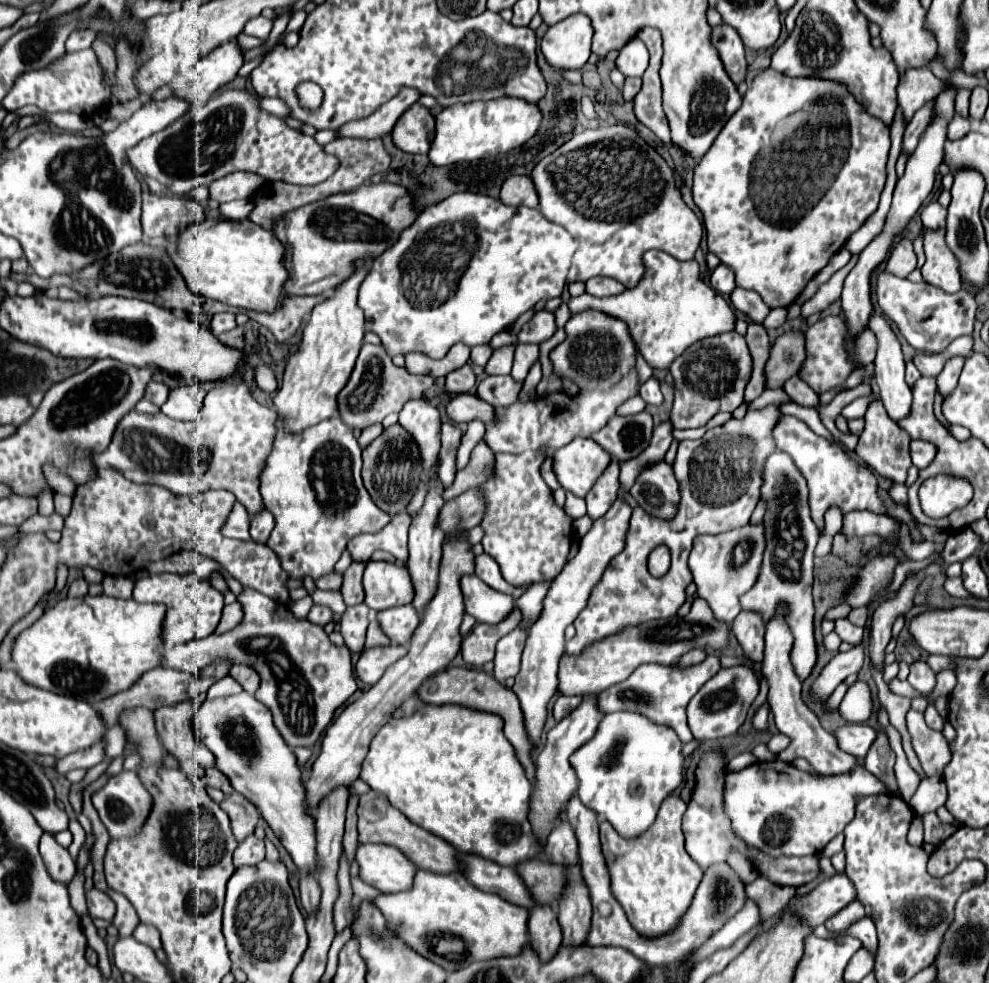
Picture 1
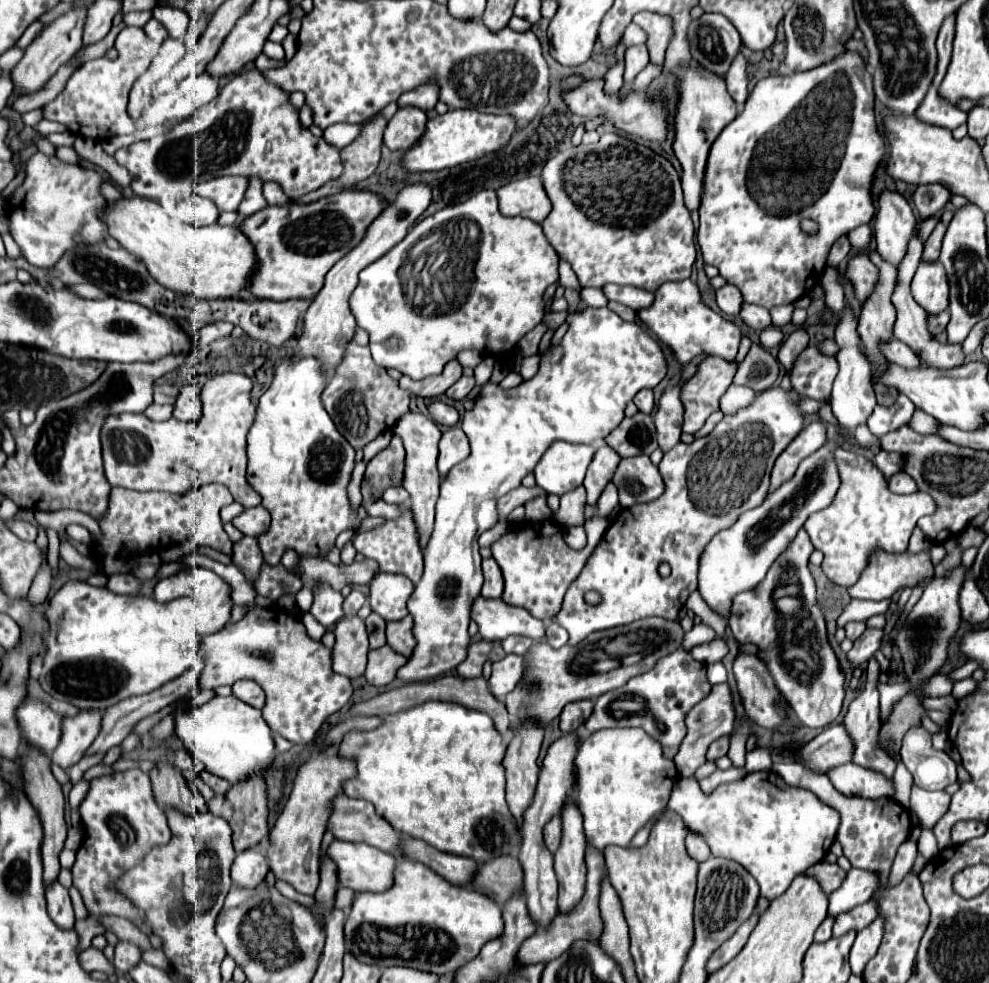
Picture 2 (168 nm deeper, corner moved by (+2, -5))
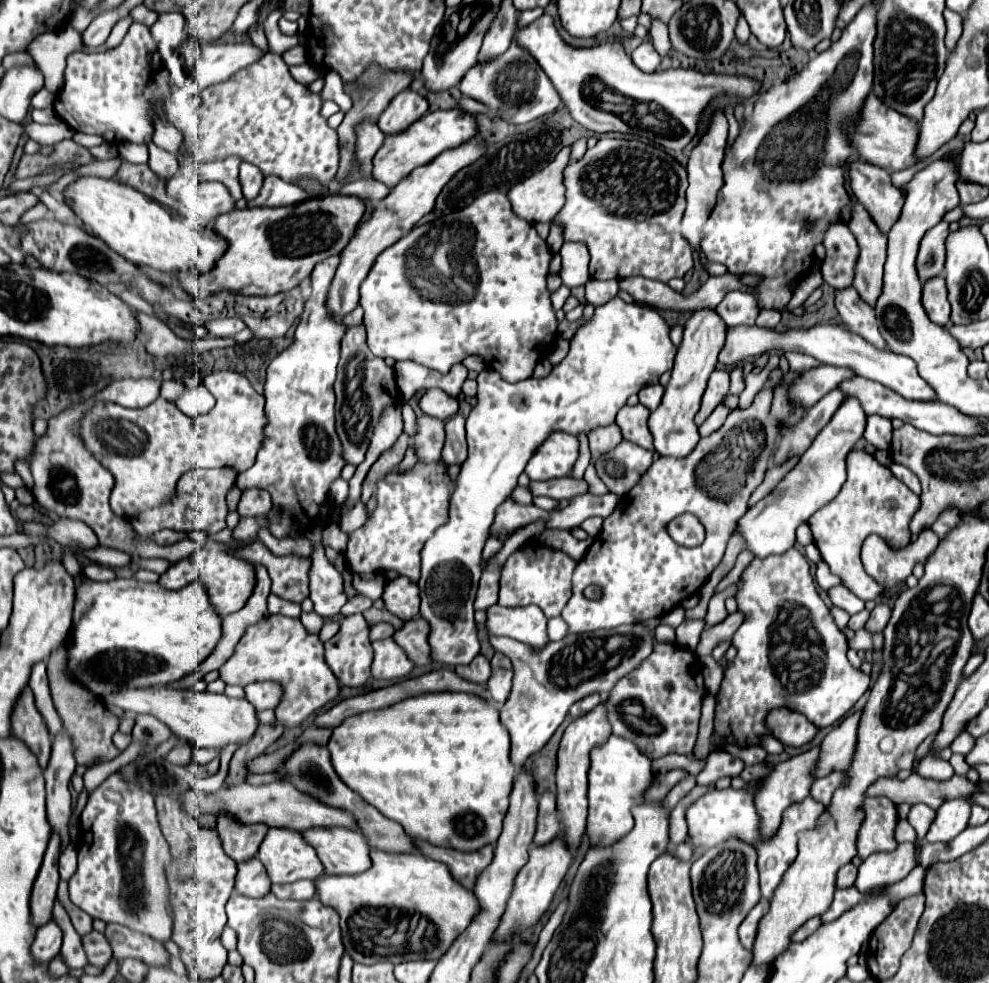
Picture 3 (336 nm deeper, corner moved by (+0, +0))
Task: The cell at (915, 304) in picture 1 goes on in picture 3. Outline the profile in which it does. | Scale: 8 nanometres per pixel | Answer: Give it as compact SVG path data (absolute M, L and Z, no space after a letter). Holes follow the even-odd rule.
M845 223L833 225L825 235L827 257L821 263L823 281L835 289L853 283L853 265L857 263L857 241Z

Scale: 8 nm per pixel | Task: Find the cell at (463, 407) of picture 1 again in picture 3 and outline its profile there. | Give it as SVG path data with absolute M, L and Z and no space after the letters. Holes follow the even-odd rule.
M427 389L425 395L421 397L419 401L421 409L431 415L431 417L437 417L441 421L447 421L449 417L457 415L457 409L459 409L459 403L457 399L453 399L451 395L447 395L445 391L441 389Z

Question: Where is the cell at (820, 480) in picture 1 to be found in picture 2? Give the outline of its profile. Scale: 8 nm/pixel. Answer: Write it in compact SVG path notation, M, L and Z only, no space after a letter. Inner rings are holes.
M839 448L835 456L839 462L841 488L835 502L827 510L807 518L805 530L809 532L813 546L825 554L821 564L825 576L831 582L847 588L859 580L871 550L883 548L887 552L905 552L917 520L933 514L935 502L931 502L931 496L923 492L915 492L911 496L891 492L883 472L859 452Z

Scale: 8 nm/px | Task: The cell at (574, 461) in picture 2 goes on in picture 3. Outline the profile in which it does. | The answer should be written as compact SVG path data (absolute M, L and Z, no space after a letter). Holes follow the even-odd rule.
M561 431L551 433L525 467L529 479L567 477L579 457L579 439Z

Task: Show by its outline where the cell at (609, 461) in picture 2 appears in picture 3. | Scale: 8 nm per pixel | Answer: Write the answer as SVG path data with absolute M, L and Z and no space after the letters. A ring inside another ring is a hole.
M615 423L591 431L589 433L591 465L593 465L593 461L597 461L597 457L601 457L601 453L609 453L609 449L615 449L617 443L621 443L621 441L623 441L623 437L621 437L621 431Z

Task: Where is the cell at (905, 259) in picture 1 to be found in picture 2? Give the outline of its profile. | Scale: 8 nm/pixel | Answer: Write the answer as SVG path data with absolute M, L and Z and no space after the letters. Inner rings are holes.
M883 190L873 218L873 240L883 260L893 262L895 266L903 260L913 224L915 214L907 200L895 190Z

